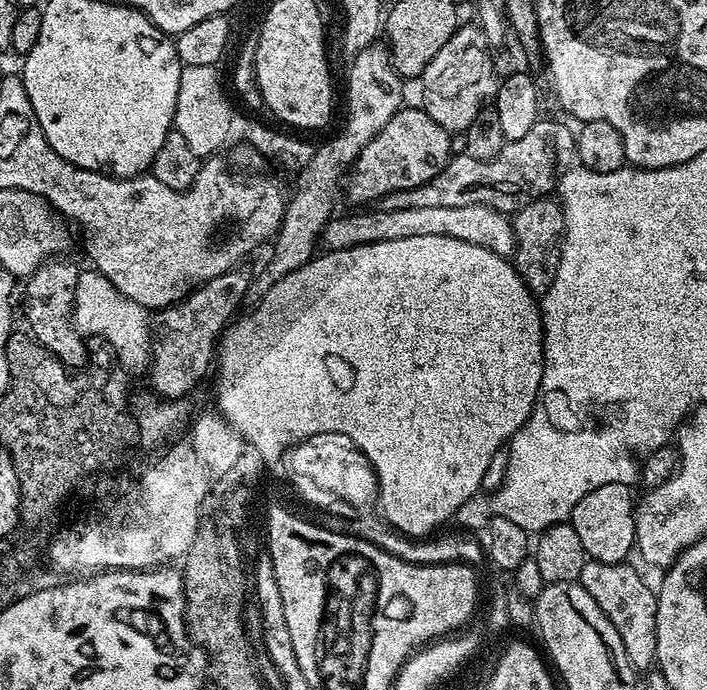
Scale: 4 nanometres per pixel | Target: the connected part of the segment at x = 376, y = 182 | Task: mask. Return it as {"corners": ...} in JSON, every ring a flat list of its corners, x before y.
{"corners":[[420,108,400,109,382,126,382,130,358,154,346,176,346,196,356,203,356,206,368,206,371,200,383,201,391,192,401,192,407,188,417,188,430,178,434,178,443,170,453,155,454,149,450,141,450,133,430,114]]}

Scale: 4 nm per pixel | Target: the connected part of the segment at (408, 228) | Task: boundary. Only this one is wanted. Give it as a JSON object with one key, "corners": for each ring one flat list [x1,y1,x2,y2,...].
{"corners":[[488,204,410,206,406,210,394,210,383,206,377,208,377,212,356,210,353,216,333,215,322,233,323,247,337,252,374,242,394,242,398,238,422,238,426,234,438,234,446,238,458,238,474,246,482,246,505,258,511,257,516,250,516,234,512,229,511,219]]}

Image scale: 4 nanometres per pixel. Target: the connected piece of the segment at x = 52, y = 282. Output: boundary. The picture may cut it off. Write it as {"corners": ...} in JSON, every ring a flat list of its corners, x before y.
{"corners":[[53,258,38,265,27,277,24,288,24,312,28,315,27,331,37,344,69,370,80,370,89,363,90,353,85,337,72,321,72,305,76,303,76,279,81,274,68,258]]}

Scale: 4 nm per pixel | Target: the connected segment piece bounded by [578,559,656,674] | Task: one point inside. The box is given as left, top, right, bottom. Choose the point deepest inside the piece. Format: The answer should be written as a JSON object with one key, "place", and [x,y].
{"place":[625,598]}

